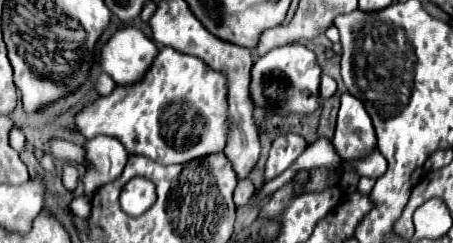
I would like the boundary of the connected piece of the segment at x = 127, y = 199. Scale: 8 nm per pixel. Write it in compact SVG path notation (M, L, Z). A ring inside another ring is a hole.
M136 177L136 179L128 181L126 187L122 189L120 205L128 215L138 217L138 215L142 215L142 213L146 213L150 209L154 199L156 199L154 185L150 181L146 181L146 179Z

